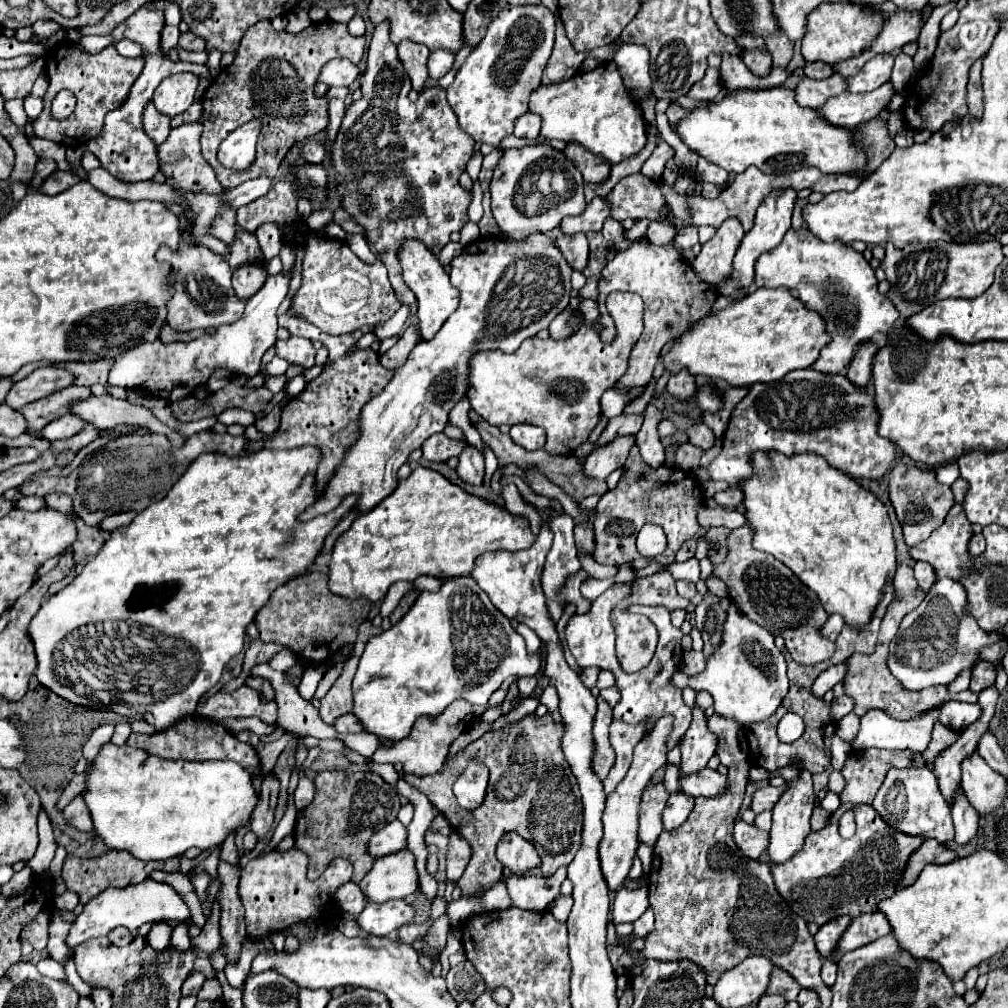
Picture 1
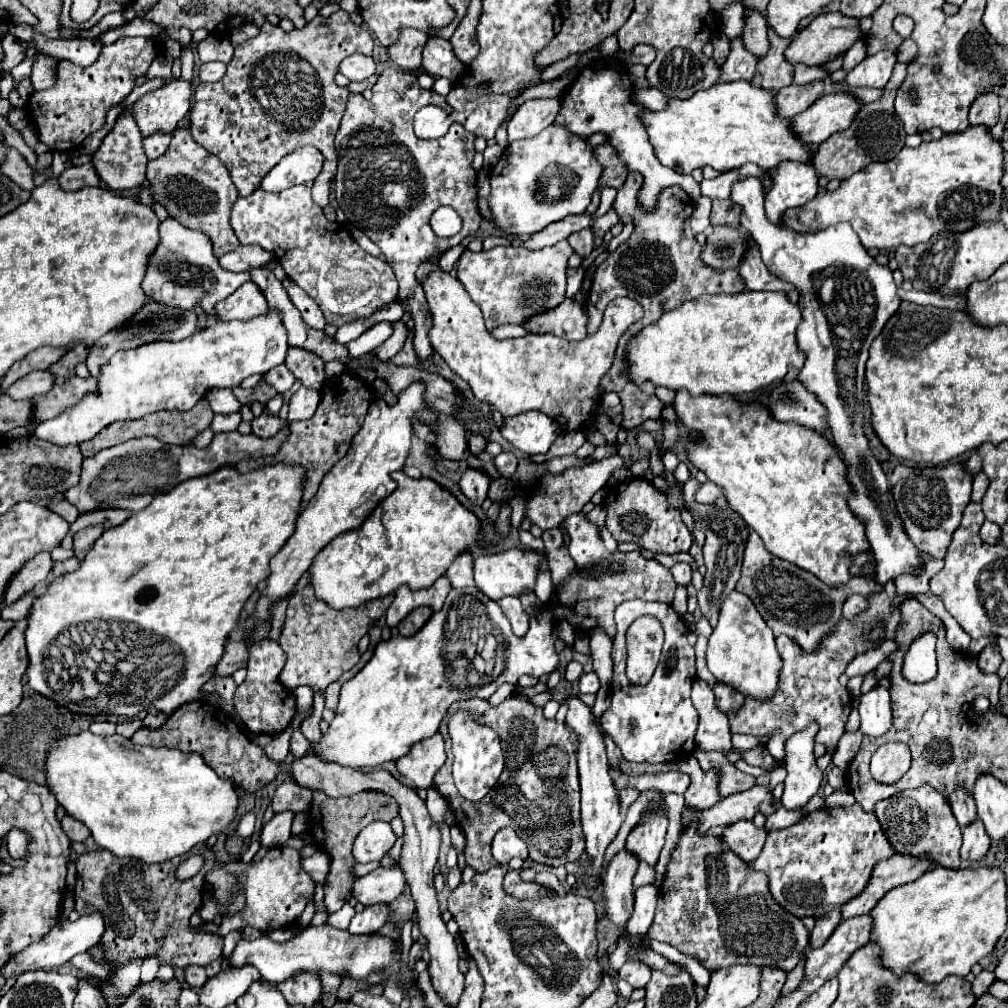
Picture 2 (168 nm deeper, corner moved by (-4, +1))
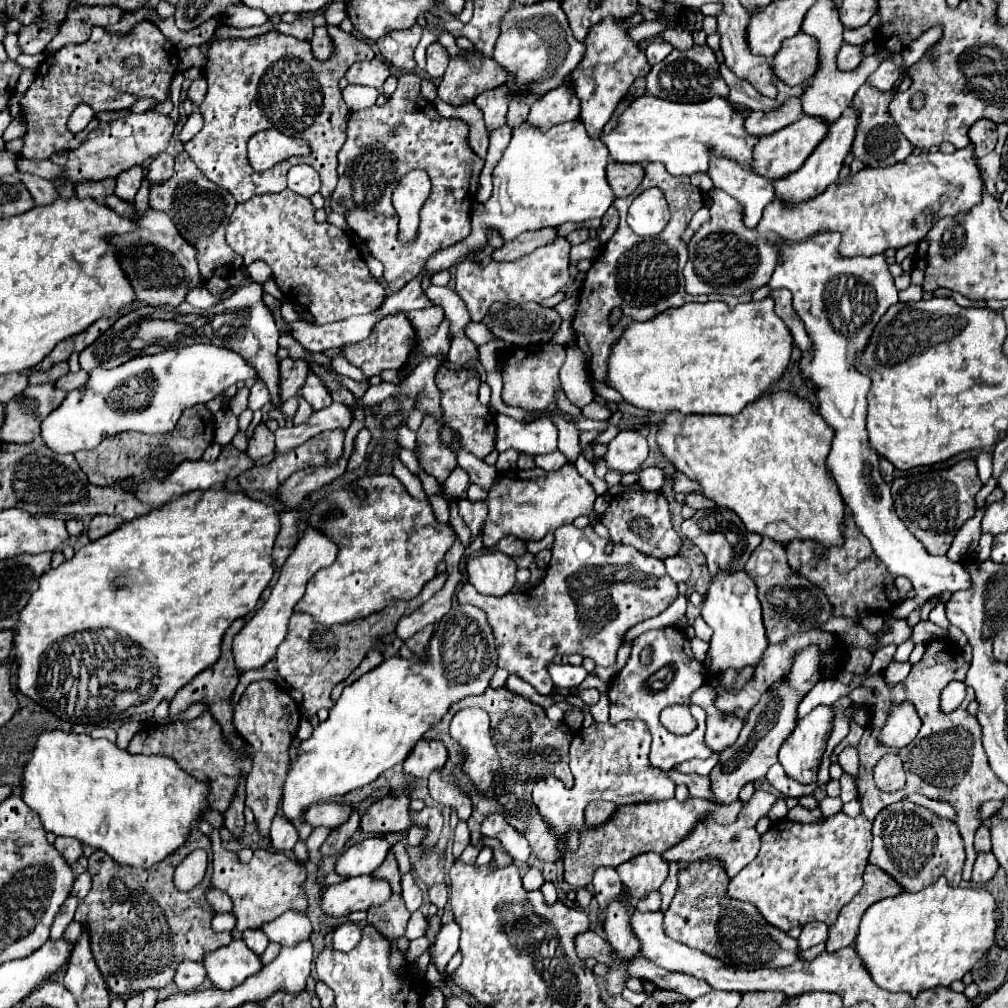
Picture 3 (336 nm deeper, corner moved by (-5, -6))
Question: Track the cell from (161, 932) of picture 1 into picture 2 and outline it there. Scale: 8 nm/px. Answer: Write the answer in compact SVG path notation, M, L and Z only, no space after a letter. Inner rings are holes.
M152 958L144 960L144 964L142 964L142 978L140 978L140 980L142 980L142 982L154 980L158 968L160 968L160 962L158 962L158 960L152 960Z

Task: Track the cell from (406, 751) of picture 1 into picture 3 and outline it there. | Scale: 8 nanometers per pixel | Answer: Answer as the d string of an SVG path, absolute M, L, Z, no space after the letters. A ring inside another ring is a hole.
M419 741L411 755L405 759L405 775L413 781L427 779L433 769L443 767L447 761L447 749L439 741Z

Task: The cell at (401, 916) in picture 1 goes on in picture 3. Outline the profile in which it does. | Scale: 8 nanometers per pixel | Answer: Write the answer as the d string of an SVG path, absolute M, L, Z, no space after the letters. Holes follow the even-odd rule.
M345 921L333 931L333 949L351 951L359 941L359 935L361 935L361 927L355 925L353 921Z

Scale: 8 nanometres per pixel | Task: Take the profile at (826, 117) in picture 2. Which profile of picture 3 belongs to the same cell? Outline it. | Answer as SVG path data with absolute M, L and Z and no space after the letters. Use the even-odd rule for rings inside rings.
M803 115L799 121L779 129L777 133L773 133L769 137L759 139L753 147L753 161L751 161L749 169L771 181L783 179L791 173L795 173L805 163L805 159L813 153L813 147L819 145L819 139L823 139L823 135L827 135L827 127L829 125L815 123L813 119L807 119L807 115Z

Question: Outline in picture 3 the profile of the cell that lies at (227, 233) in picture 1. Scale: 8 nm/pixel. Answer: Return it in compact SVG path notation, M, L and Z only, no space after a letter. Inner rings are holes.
M185 151L175 157L173 177L167 183L151 185L149 205L155 211L167 213L171 221L175 221L179 235L197 249L197 265L203 283L207 283L211 277L229 279L243 265L241 255L231 251L225 241L225 227L237 201L225 189L215 187L215 183L211 183L209 179L203 179L203 175L199 175L199 169L191 163Z

